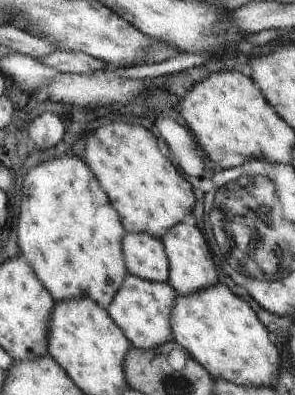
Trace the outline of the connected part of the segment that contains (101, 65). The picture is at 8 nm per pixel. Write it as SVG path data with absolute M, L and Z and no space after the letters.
M56 50L53 53L49 53L47 57L41 57L41 59L33 57L33 59L37 59L43 65L49 65L49 67L57 69L59 73L67 74L91 74L109 67L101 59L96 59L82 52L73 51Z

